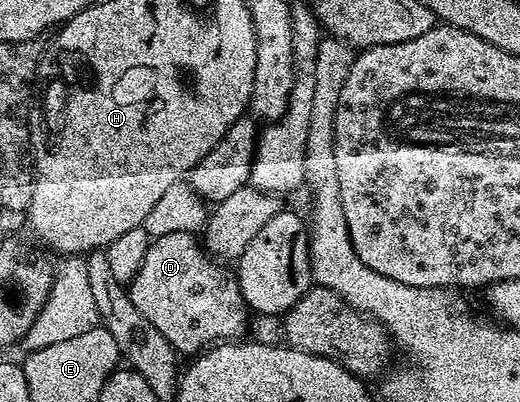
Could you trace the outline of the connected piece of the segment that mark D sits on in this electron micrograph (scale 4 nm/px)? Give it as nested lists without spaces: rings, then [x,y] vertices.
[[[160,233],[151,240],[148,255],[144,255],[144,263],[136,279],[130,281],[129,295],[140,314],[164,335],[178,355],[197,355],[219,343],[241,338],[248,329],[248,306],[242,298],[237,276],[225,268],[229,269],[206,252],[203,242],[195,234]]]

